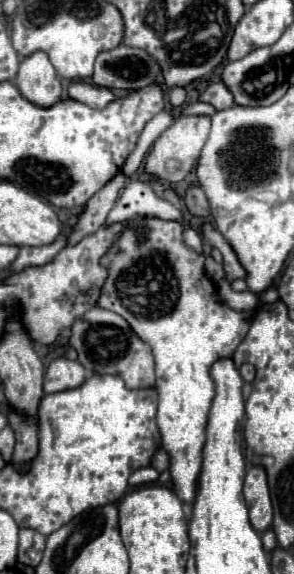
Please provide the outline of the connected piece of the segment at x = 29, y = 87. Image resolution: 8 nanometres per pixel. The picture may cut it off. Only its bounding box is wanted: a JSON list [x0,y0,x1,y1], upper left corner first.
[16,51,62,107]

